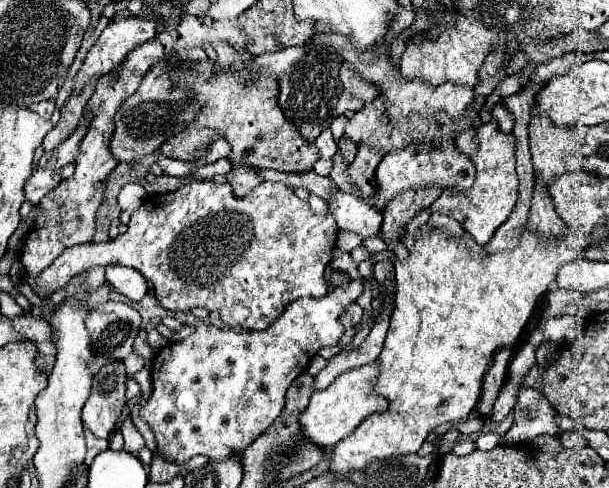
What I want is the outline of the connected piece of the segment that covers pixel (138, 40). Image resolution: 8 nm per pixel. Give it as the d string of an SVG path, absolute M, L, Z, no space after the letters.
M130 16L130 18L124 18L124 20L110 22L104 28L104 32L100 34L100 38L96 40L96 44L90 48L90 52L86 54L86 60L84 60L84 64L82 64L82 68L80 68L78 76L76 76L76 82L74 82L74 92L78 92L92 76L108 74L112 68L116 68L118 64L122 64L124 56L132 48L136 48L136 46L152 40L154 34L156 34L156 20L150 18L150 16Z

